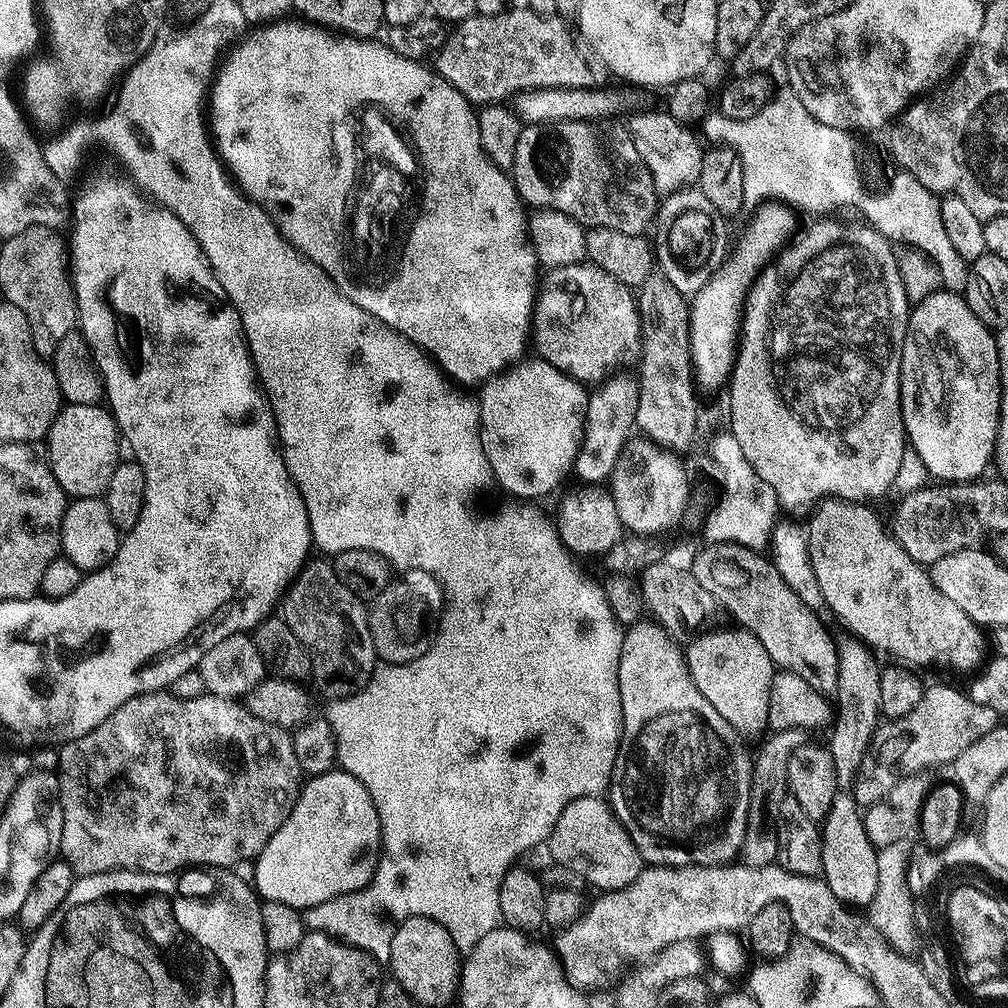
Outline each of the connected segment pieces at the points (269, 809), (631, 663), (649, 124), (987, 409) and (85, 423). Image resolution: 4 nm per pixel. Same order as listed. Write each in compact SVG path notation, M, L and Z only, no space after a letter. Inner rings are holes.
M171 691L147 692L122 702L106 722L94 726L90 734L77 740L69 740L59 749L60 801L62 802L62 842L60 856L76 872L77 877L99 872L149 872L150 874L176 874L181 870L232 870L243 860L255 861L260 851L270 842L274 830L286 822L296 797L302 787L302 773L294 754L292 732L286 728L270 726L262 718L254 718L239 699L207 694L183 700Z
M641 619L640 623L631 625L624 635L622 642L622 654L618 662L618 686L622 694L622 718L624 719L624 735L620 738L620 749L618 750L618 758L614 762L614 770L612 771L612 783L606 793L607 799L612 805L612 812L620 821L626 830L626 834L634 842L634 846L638 850L640 859L648 866L659 866L661 868L690 868L692 866L704 866L706 868L719 868L723 864L733 863L742 853L744 846L744 839L747 834L747 814L750 813L750 798L751 798L751 776L752 776L752 763L754 761L753 753L748 752L745 737L741 736L739 732L734 730L734 726L730 726L730 722L726 722L726 718L722 718L722 714L718 714L718 710L714 710L714 706L710 706L710 702L706 702L706 698L702 698L702 694L698 691L698 686L694 686L694 682L690 678L690 670L688 669L688 661L686 659L686 652L683 647L672 637L665 635L660 626L654 623L651 619Z
M660 110L640 112L637 116L630 117L628 124L626 123L626 131L634 142L634 150L642 154L646 170L650 170L650 178L654 178L657 193L676 192L679 188L687 188L697 183L705 149L700 148L701 141L698 136L696 141L689 125L680 124L667 110Z
M941 290L919 301L909 311L908 329L902 346L902 366L900 367L900 413L904 419L904 434L907 443L910 445L911 451L912 448L916 451L917 458L924 463L924 468L933 476L933 481L953 485L967 484L979 481L987 473L984 471L990 468L996 455L996 436L1000 426L1000 359L993 329L985 326L978 318L978 314L974 314L974 310L970 310L963 295Z
M65 403L54 418L46 437L46 459L58 486L69 497L100 496L108 488L110 474L121 463L122 437L116 419L107 407Z

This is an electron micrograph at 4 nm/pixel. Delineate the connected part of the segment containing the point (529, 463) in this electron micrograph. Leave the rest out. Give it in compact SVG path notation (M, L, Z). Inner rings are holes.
M530 358L513 367L507 374L493 379L484 390L478 399L480 441L488 459L491 479L497 480L510 495L521 496L524 502L535 501L532 500L535 496L554 491L573 471L580 440L584 437L584 415L589 398L585 385L562 374L562 370L550 366L550 362Z

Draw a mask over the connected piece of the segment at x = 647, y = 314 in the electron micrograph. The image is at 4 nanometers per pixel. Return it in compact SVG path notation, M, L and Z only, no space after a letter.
M654 274L638 290L638 303L642 349L638 361L640 393L638 394L636 428L644 431L643 435L657 448L667 450L672 454L683 454L682 452L695 442L696 427L700 424L700 404L696 401L698 385L692 366L690 300L670 283L670 278L666 278L663 274Z

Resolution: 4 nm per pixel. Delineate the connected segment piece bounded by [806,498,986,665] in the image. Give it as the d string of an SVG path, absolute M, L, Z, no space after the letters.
M825 498L811 509L812 517L806 521L810 562L822 590L824 608L832 611L856 640L877 653L889 652L908 664L979 665L985 659L983 648L986 646L976 637L978 625L962 614L961 608L946 598L946 594L937 590L929 569L914 562L892 537L885 521L883 524L868 508L871 507L864 502Z

